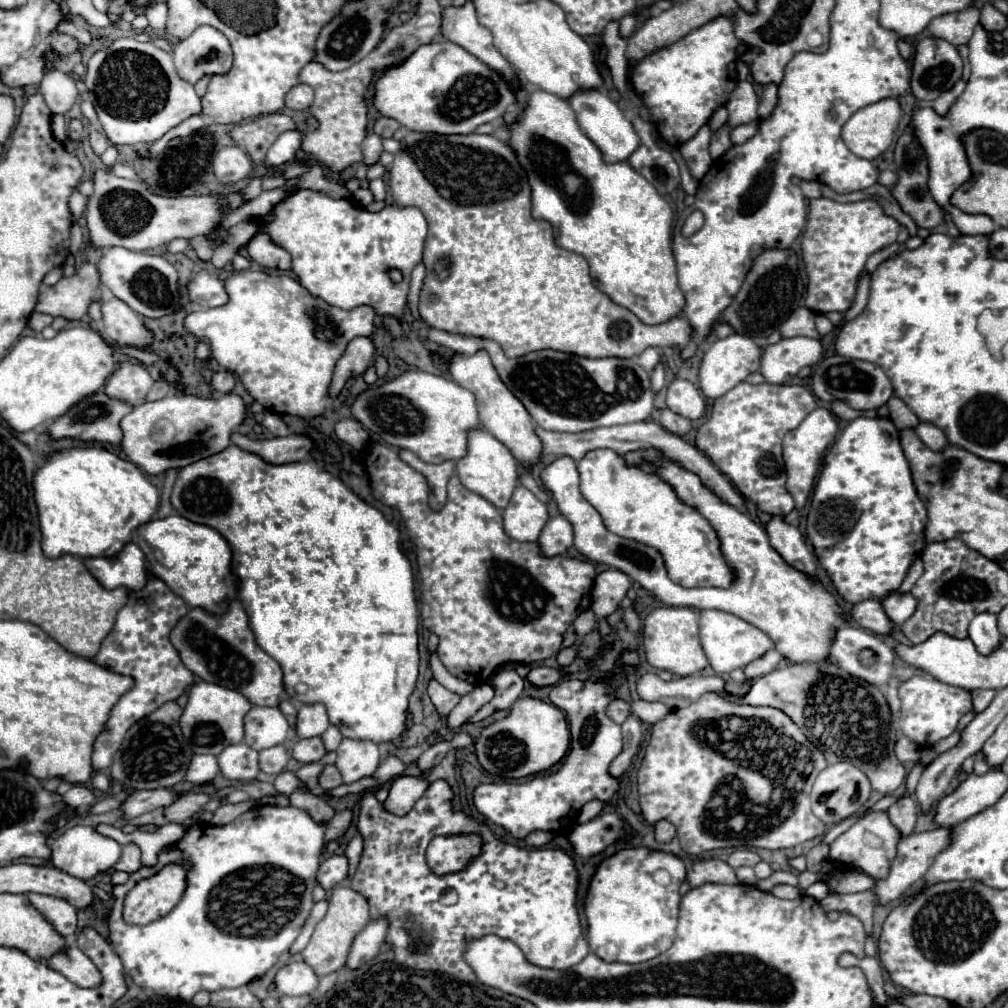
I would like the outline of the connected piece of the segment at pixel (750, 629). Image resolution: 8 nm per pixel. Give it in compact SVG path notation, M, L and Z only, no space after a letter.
M700 611L700 643L702 649L712 665L712 669L718 675L730 673L738 667L746 667L750 661L754 661L756 657L762 657L768 649L774 647L772 639L760 631L758 627L746 623L744 619L732 615L732 613L724 613L724 611Z

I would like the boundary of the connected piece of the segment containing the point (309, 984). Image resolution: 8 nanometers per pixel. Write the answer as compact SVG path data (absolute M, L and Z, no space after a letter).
M292 961L280 967L274 983L280 995L312 995L318 989L318 977L304 961Z

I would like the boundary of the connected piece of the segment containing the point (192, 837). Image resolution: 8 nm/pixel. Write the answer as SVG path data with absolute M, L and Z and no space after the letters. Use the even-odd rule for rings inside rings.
M260 805L230 825L196 825L168 851L162 851L156 867L142 867L132 873L128 883L114 887L114 907L108 929L110 941L120 953L128 977L160 995L190 1001L198 991L218 991L226 987L242 987L270 971L282 953L296 941L304 921L312 909L312 891L320 867L320 851L324 845L324 825L316 823L310 813L298 807ZM176 863L186 869L186 891L180 903L158 921L148 925L128 925L122 919L122 903L126 893L142 879L156 875L164 865Z

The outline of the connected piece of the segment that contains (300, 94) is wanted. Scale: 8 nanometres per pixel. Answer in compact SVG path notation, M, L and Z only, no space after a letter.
M296 85L288 95L286 95L286 107L296 109L296 111L304 111L312 105L314 99L314 91L308 85Z

